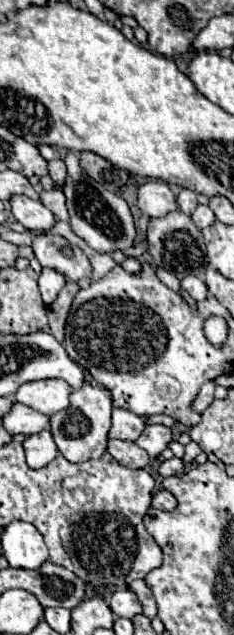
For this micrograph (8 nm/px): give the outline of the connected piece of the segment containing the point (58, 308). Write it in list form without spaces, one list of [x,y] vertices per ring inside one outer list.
[[[67,281],[65,287],[61,289],[59,297],[55,299],[55,303],[47,309],[47,315],[49,315],[49,327],[51,327],[51,333],[63,341],[63,329],[65,329],[65,319],[67,319],[67,313],[69,313],[69,307],[75,299],[79,291],[79,285],[77,283],[71,283]]]

